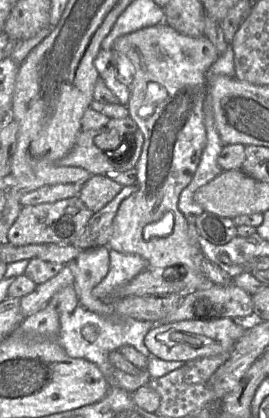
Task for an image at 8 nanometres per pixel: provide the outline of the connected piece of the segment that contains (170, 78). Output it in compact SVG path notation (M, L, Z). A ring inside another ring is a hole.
M165 22L137 30L117 38L112 51L120 52L134 67L134 77L127 103L129 117L144 136L141 155L136 165L135 191L119 206L113 221L109 249L126 254L137 254L148 263L147 269L164 270L169 267L183 269L185 293L190 279L199 279L201 258L204 254L188 233L188 219L178 209L179 197L191 182L205 148L207 135L204 124L203 104L207 94L208 70L219 57L216 47L207 37L181 34Z

